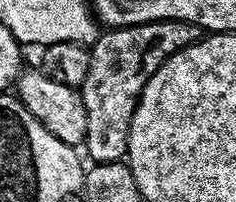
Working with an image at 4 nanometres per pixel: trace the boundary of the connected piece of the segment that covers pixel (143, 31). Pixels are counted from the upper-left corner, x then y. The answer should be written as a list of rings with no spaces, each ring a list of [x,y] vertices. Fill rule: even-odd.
[[[161,19],[131,27],[106,29],[89,47],[88,77],[84,77],[80,88],[84,101],[84,113],[88,113],[88,133],[84,150],[91,164],[121,163],[126,159],[128,133],[132,125],[134,110],[142,96],[144,85],[180,49],[203,38],[203,28],[197,23],[179,19]]]

